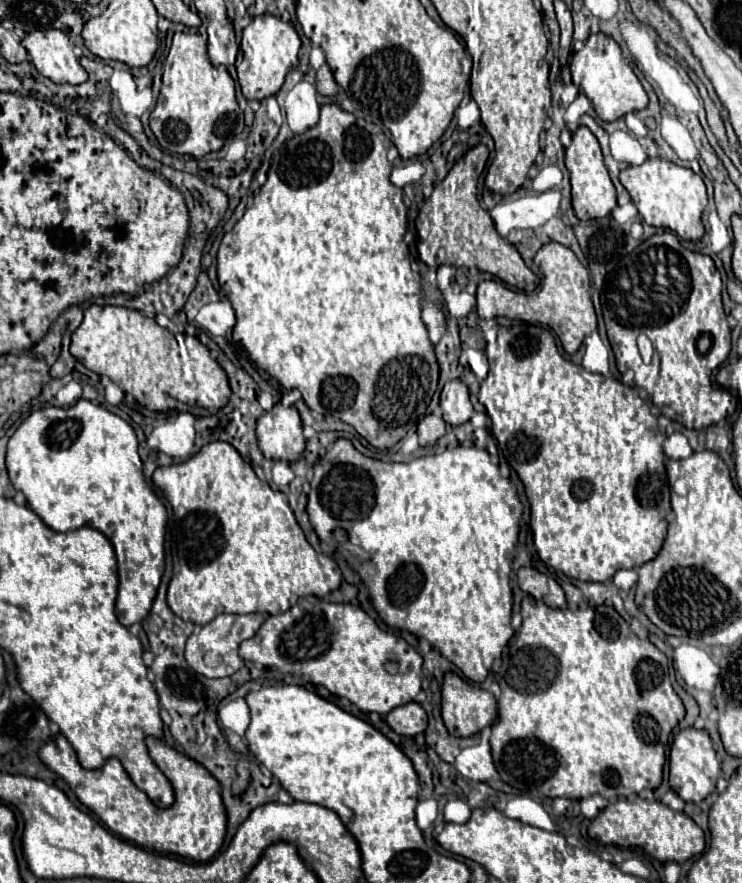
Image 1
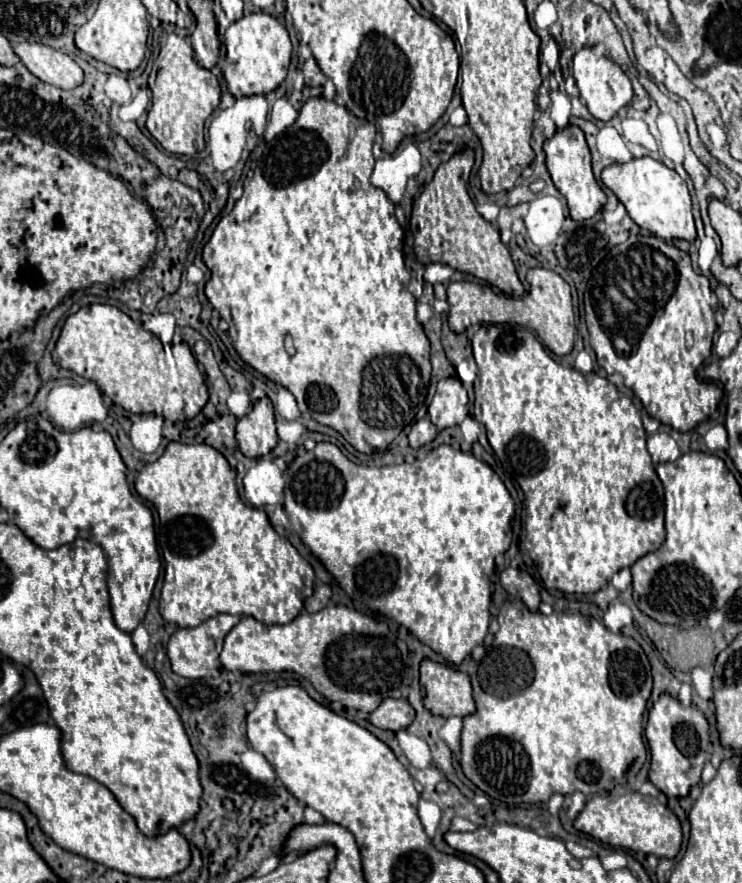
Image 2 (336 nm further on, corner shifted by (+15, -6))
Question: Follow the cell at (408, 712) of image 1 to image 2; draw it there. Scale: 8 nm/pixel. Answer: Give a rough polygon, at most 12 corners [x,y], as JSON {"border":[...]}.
{"border":[[406,698],[384,700],[370,722],[382,730],[408,728],[414,708]]}

